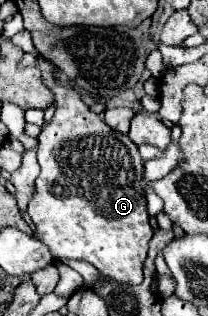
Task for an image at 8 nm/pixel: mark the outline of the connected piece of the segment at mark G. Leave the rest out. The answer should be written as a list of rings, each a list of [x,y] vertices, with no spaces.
[[[38,56],[42,80],[56,96],[56,114],[42,126],[38,136],[38,164],[40,176],[36,178],[36,194],[28,204],[28,214],[36,224],[38,238],[48,246],[54,260],[86,260],[100,270],[102,276],[112,278],[120,284],[140,284],[142,266],[148,252],[148,242],[154,236],[150,216],[146,212],[146,196],[142,188],[142,158],[138,146],[116,130],[110,130],[104,120],[90,112],[80,100],[80,94],[54,84],[54,66]]]

